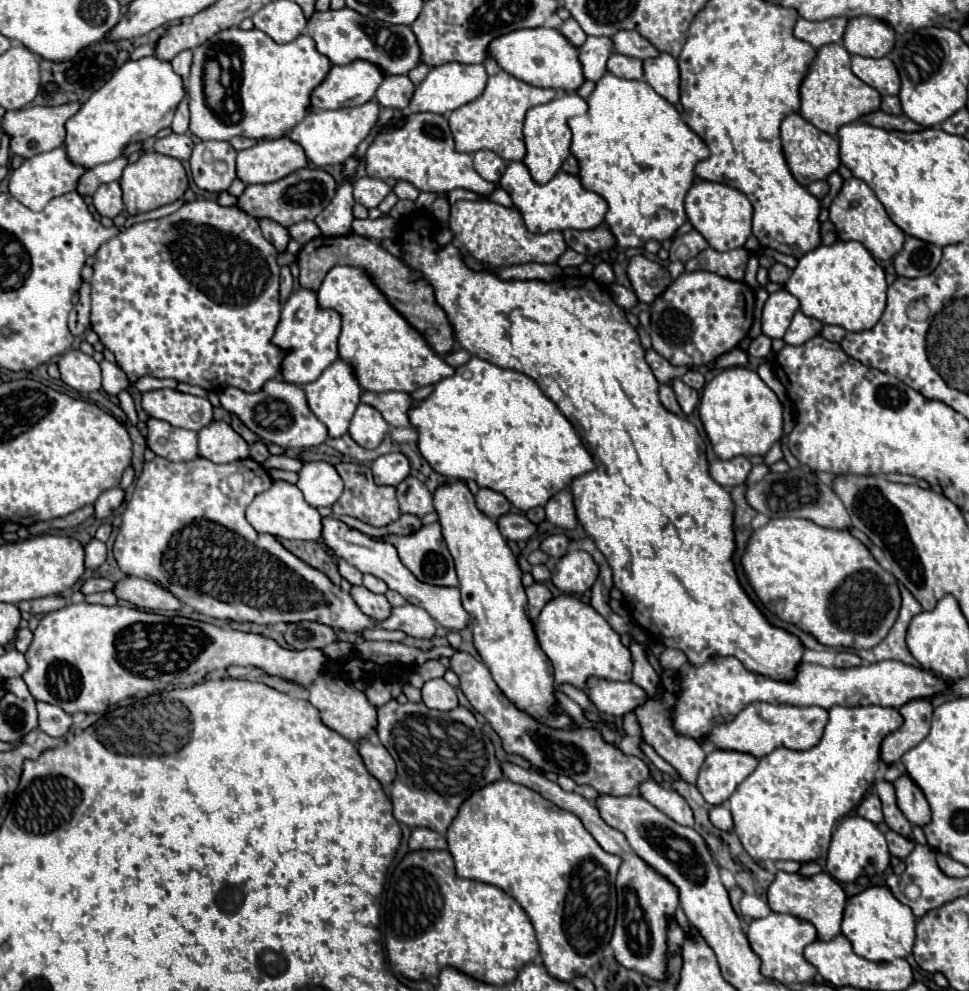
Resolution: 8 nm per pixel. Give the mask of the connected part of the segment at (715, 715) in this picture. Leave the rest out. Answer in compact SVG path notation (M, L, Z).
M710 657L704 665L694 667L686 665L678 671L680 693L676 695L676 707L670 715L674 731L692 737L700 745L710 735L712 727L718 723L732 721L746 705L754 701L772 703L772 705L818 705L830 709L834 705L858 707L858 705L882 705L882 707L902 707L912 699L932 699L948 691L944 679L936 677L930 671L900 665L900 661L878 661L870 665L836 669L822 667L816 663L800 663L796 667L794 681L774 681L760 673L748 671L736 657Z

